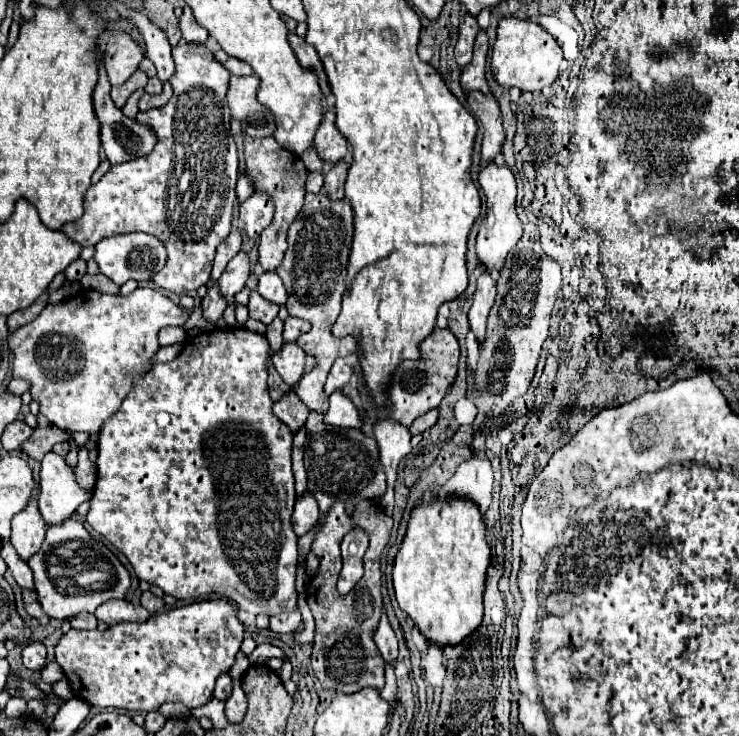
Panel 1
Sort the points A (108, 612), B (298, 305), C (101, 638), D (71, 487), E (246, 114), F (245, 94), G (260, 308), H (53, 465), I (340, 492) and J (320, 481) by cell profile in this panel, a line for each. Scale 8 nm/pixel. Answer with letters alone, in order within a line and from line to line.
A
B
C
D H
E F
G
I J

